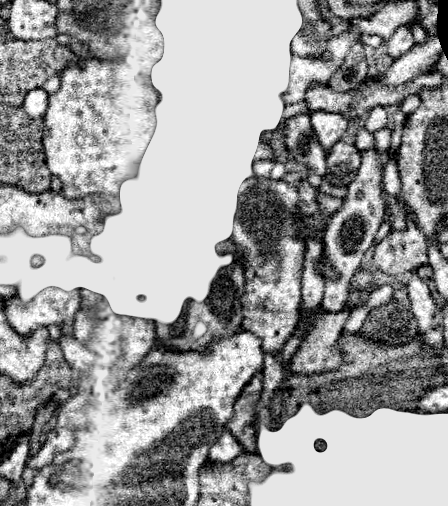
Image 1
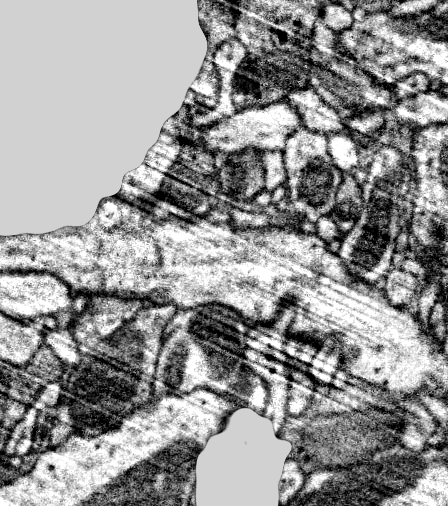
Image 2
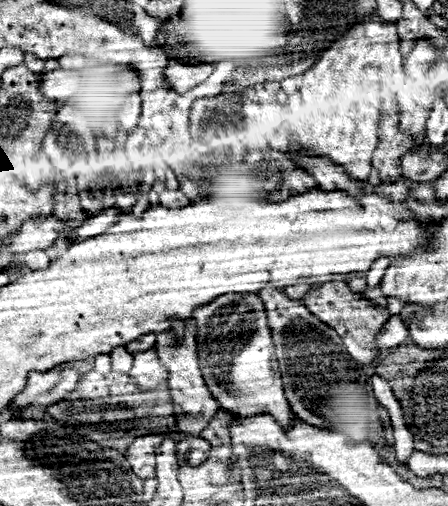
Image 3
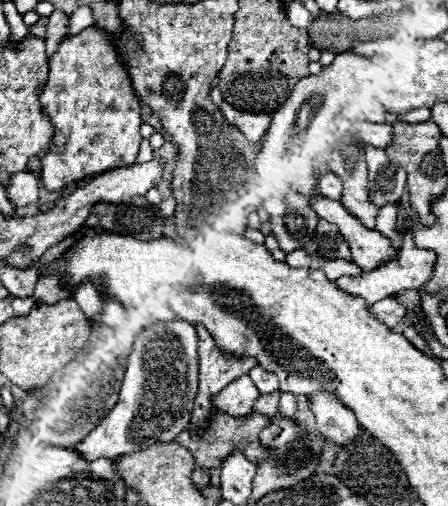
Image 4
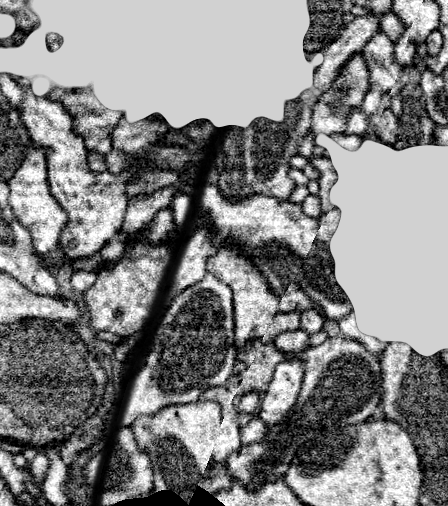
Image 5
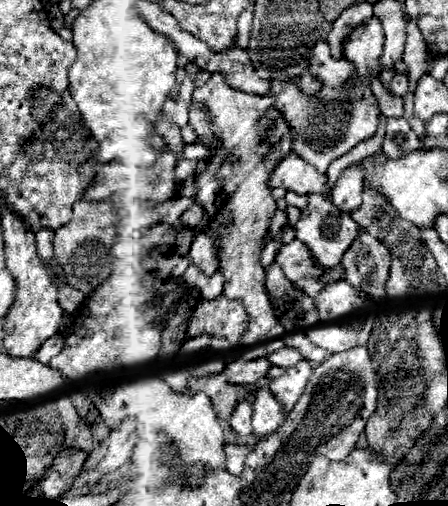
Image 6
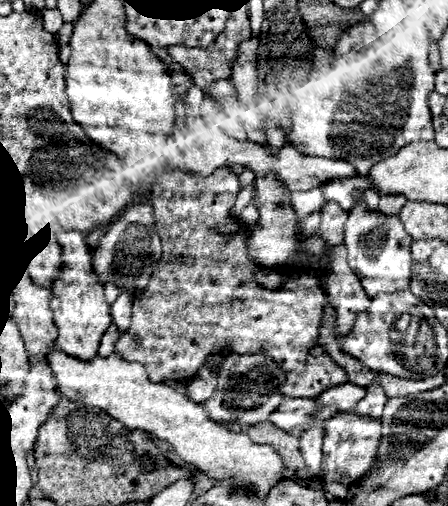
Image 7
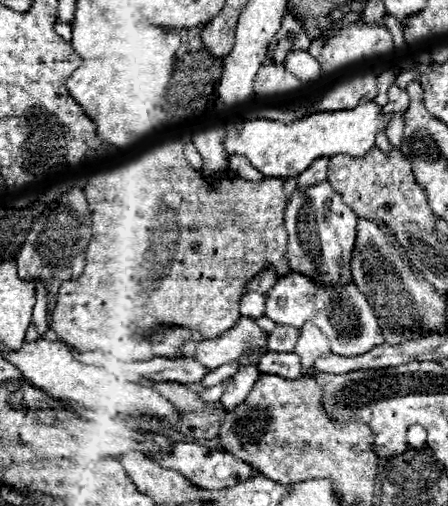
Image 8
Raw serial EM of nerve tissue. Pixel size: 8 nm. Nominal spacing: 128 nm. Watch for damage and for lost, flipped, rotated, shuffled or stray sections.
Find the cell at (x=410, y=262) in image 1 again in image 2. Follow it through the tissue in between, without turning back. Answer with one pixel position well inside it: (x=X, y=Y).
(x=401, y=288)

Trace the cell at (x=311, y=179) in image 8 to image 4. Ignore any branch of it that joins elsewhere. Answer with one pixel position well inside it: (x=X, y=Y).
(x=331, y=186)

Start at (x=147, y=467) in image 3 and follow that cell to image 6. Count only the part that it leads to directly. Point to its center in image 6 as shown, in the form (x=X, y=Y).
(x=288, y=388)

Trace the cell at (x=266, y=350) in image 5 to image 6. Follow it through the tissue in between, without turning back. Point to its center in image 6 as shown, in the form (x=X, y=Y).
(x=224, y=395)

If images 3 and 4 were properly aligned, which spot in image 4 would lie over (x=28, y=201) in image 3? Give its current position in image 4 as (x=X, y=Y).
(x=390, y=255)

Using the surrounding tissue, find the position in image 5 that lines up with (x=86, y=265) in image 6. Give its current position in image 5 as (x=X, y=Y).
(x=129, y=200)

